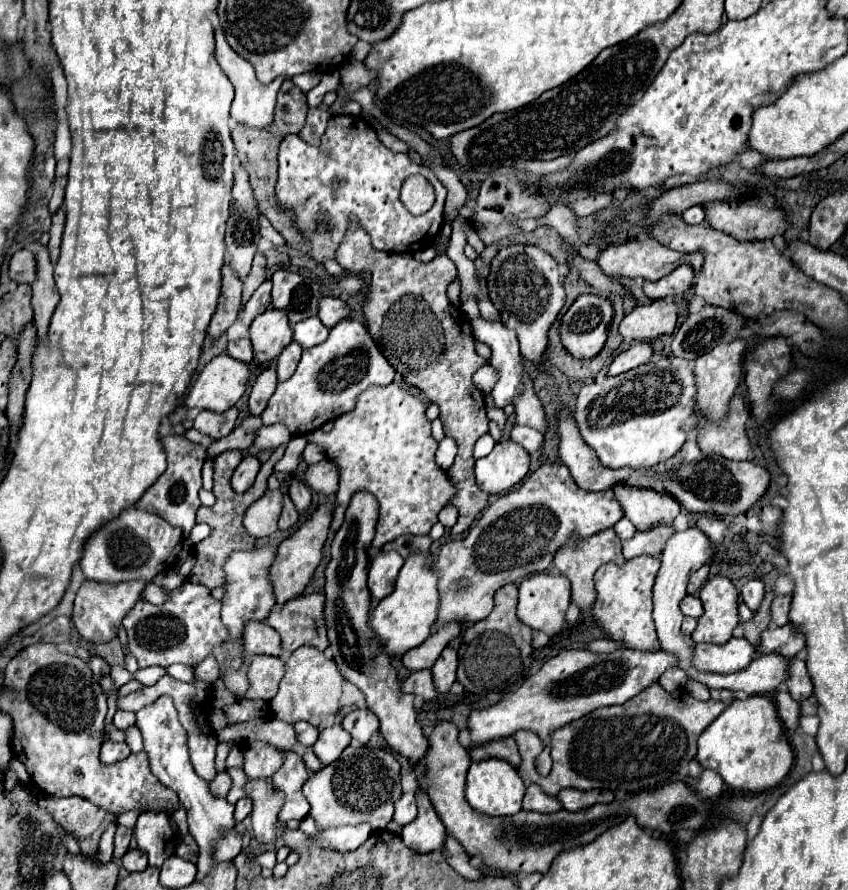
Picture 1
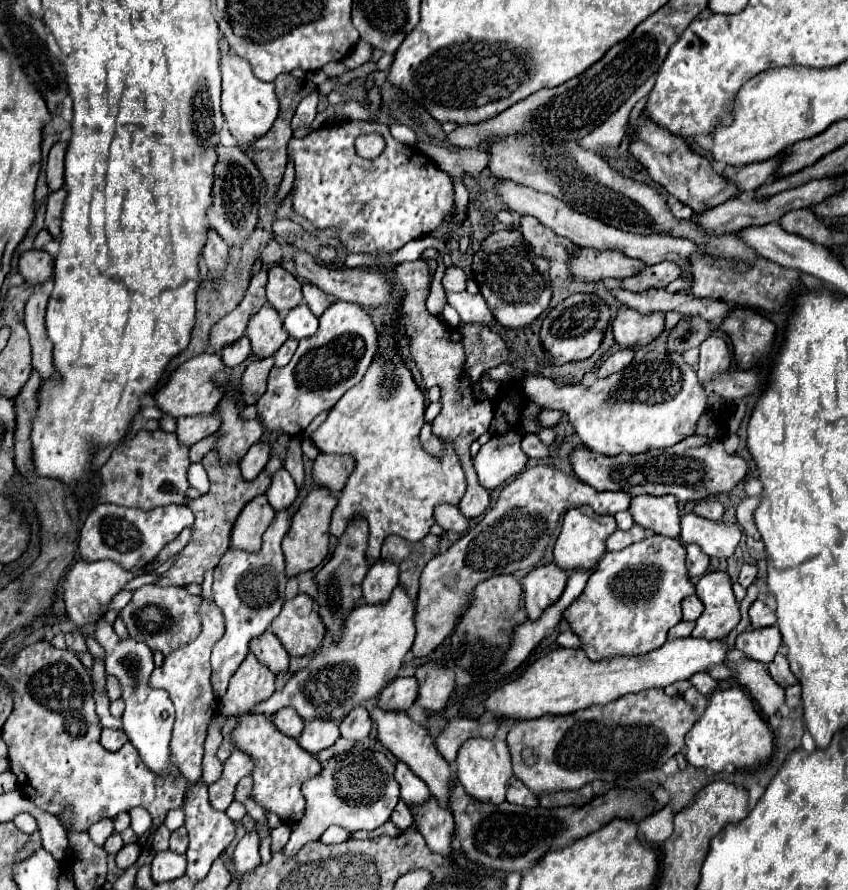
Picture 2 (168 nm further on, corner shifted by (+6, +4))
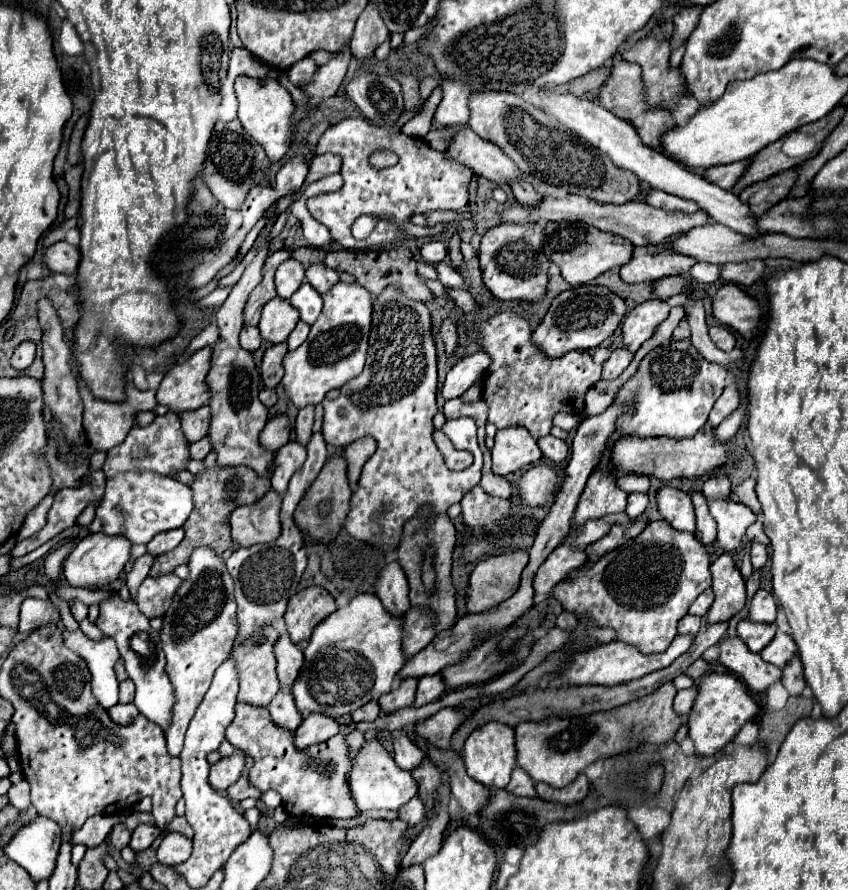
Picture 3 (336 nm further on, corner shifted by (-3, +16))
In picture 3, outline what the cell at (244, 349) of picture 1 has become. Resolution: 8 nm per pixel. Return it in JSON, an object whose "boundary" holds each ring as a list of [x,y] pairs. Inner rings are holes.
{"boundary":[[[244,326],[240,332],[240,346],[248,352],[254,352],[262,344],[260,330],[256,326]]]}

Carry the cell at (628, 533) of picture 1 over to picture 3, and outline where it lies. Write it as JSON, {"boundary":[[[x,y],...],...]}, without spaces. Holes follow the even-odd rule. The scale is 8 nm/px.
{"boundary":[[[630,494],[628,496],[628,506],[626,506],[626,514],[632,518],[638,518],[644,508],[648,506],[648,496],[646,494]]]}

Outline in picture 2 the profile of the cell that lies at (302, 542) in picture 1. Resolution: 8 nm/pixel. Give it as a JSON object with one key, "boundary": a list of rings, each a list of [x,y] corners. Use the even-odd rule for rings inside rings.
{"boundary":[[[325,486],[313,488],[307,494],[307,498],[301,502],[299,510],[293,516],[291,528],[283,538],[287,576],[297,576],[305,570],[319,566],[325,560],[325,556],[329,554],[329,520],[331,520],[331,512],[335,506],[337,506],[337,498]]]}

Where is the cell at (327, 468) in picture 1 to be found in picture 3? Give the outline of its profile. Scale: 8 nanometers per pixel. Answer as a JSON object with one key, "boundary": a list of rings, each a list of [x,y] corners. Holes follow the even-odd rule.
{"boundary":[[[364,436],[364,438],[360,438],[360,440],[342,448],[342,456],[348,462],[348,482],[350,482],[352,490],[356,488],[362,466],[374,454],[374,450],[376,450],[376,440],[372,440],[372,436]]]}

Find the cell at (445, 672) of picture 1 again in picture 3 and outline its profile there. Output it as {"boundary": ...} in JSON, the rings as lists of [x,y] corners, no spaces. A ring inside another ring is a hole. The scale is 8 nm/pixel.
{"boundary":[[[432,674],[432,676],[424,676],[418,680],[418,692],[416,692],[416,702],[414,706],[422,706],[428,702],[438,700],[444,692],[446,692],[446,682],[440,674]]]}

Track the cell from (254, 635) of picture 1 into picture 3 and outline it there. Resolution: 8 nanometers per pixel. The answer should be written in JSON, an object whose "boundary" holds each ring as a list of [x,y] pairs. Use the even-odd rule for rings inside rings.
{"boundary":[[[286,632],[280,634],[280,638],[274,644],[274,654],[278,660],[278,678],[284,690],[290,688],[290,684],[296,680],[298,670],[302,668],[304,656],[302,650],[290,640],[290,636]]]}

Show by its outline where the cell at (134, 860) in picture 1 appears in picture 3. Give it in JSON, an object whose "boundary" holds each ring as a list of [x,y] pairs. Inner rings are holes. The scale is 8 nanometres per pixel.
{"boundary":[[[140,824],[134,832],[132,832],[132,840],[130,840],[130,848],[134,852],[142,852],[146,848],[152,846],[152,842],[156,840],[156,836],[160,834],[160,830],[152,824]]]}

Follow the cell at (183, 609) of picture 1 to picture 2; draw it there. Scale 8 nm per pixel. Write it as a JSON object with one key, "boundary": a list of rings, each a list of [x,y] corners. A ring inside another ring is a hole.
{"boundary":[[[157,584],[141,586],[133,592],[131,602],[121,610],[121,618],[127,624],[129,636],[145,642],[151,650],[161,650],[163,654],[173,652],[179,644],[187,644],[199,636],[199,596],[187,594],[183,586],[161,588]]]}

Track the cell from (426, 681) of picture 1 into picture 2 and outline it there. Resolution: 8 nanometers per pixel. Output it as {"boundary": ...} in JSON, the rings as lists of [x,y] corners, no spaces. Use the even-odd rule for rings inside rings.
{"boundary":[[[395,678],[377,698],[377,706],[381,710],[401,710],[405,712],[413,706],[417,698],[417,680],[415,678]]]}

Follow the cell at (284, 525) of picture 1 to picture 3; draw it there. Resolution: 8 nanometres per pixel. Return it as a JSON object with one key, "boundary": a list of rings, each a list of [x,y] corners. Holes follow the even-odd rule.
{"boundary":[[[288,442],[276,452],[276,470],[272,474],[272,488],[280,496],[286,492],[290,478],[300,470],[304,460],[306,460],[306,448],[296,442]]]}

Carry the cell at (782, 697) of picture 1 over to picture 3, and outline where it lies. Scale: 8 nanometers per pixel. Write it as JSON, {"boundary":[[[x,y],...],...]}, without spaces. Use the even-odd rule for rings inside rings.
{"boundary":[[[738,636],[726,638],[720,644],[720,662],[752,692],[766,692],[772,684],[780,682],[782,676],[780,668],[762,660],[760,654],[750,652],[750,648]]]}

